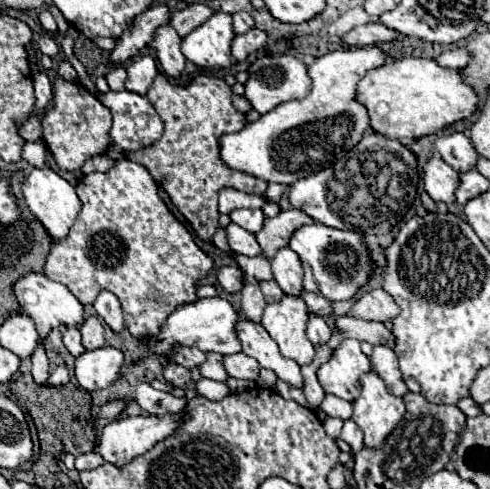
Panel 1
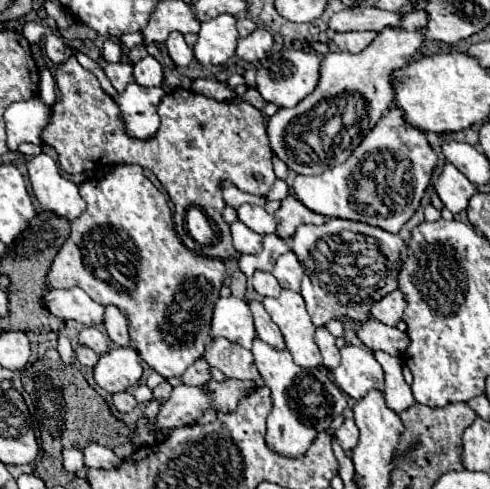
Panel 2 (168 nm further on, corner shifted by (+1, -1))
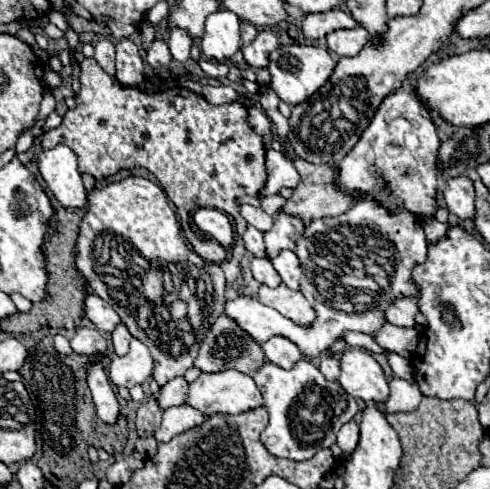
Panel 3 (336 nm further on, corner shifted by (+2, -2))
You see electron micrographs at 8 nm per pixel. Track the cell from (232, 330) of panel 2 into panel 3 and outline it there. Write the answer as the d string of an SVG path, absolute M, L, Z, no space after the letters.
M361 201L339 217L311 221L297 243L295 255L305 269L305 277L315 285L317 293L311 305L317 319L311 327L299 327L275 309L259 303L255 297L239 295L225 303L225 315L231 317L259 345L273 335L291 339L307 357L319 357L329 351L343 331L361 331L373 335L385 323L383 311L397 297L415 297L417 287L411 281L411 267L427 257L427 239L419 219L407 211L389 215L375 201Z

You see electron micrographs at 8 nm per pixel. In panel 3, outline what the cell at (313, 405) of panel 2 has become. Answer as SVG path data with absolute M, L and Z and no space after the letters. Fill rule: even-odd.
M305 359L297 361L291 369L281 369L267 361L253 375L253 381L263 393L269 411L269 425L261 433L261 443L275 457L291 461L311 459L319 449L331 447L341 425L351 421L359 411L355 399L337 381L327 381L323 373ZM311 389L315 389L313 397L309 395Z

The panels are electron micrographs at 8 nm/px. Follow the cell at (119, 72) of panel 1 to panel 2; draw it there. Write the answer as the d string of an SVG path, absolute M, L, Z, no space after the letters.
M100 56L100 58L98 58L98 64L100 64L100 68L104 70L104 74L110 78L112 86L114 86L118 92L122 92L122 90L126 88L126 84L134 82L134 78L132 78L132 64L130 64L130 62L112 64L112 62L106 62L104 56Z

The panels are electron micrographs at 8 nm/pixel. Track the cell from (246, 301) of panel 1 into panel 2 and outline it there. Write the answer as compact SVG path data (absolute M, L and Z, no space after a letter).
M250 302L250 308L252 308L252 314L254 314L254 324L256 324L258 338L262 342L266 342L268 346L272 346L274 350L284 350L286 344L284 344L284 338L280 334L280 328L270 320L264 306L260 302Z

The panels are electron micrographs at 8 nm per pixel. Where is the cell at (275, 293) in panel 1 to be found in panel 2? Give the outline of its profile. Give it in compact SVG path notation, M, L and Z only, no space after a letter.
M256 270L256 274L252 276L252 286L260 296L272 296L272 298L280 296L280 290L282 290L278 280L264 270Z

